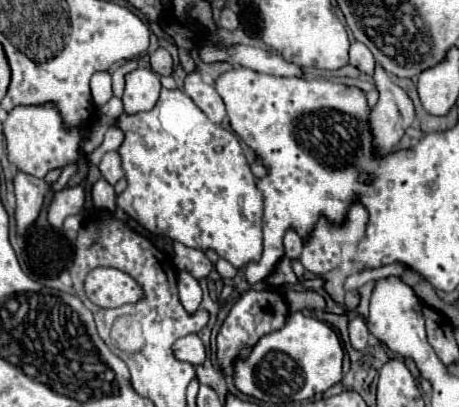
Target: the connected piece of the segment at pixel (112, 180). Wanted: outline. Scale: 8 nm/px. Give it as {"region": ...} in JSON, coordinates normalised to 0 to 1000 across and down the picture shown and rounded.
{"region":[[[253,371],[231,376],[231,381],[222,386],[222,396],[218,396],[214,415],[218,415],[222,435],[227,435],[227,440],[231,440],[240,455],[253,455],[253,450],[257,450],[257,445],[270,435],[266,410],[261,410],[261,381],[257,381]]]}

